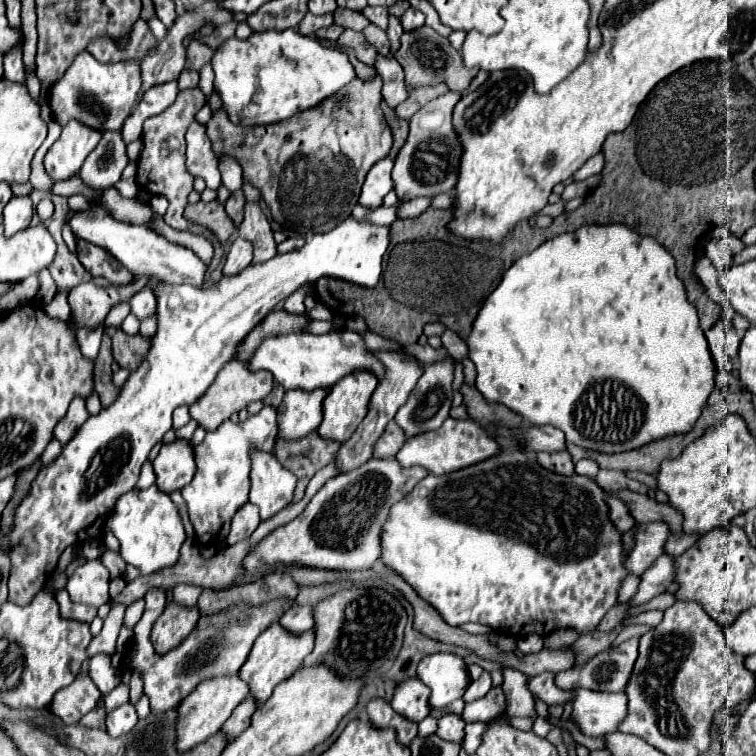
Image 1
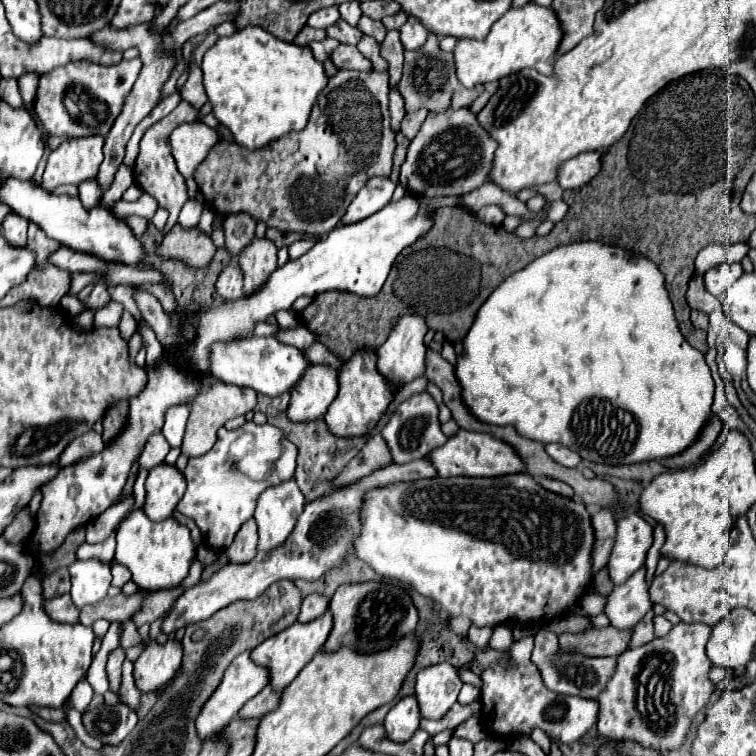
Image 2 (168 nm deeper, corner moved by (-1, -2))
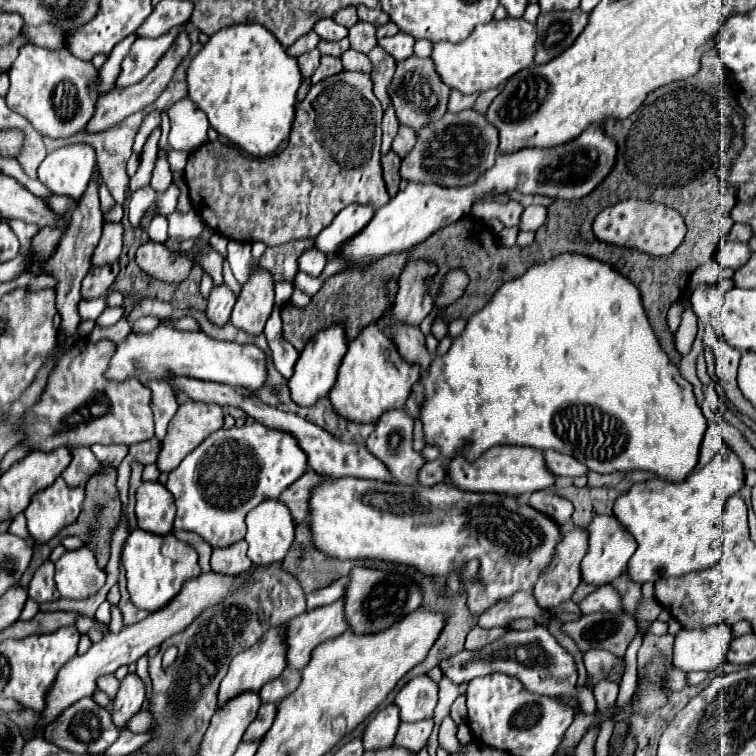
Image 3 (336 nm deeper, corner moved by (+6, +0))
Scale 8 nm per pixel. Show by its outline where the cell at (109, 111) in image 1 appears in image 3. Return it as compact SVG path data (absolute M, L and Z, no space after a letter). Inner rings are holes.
M25 42L9 70L9 78L11 88L5 96L7 106L25 116L43 136L69 138L81 132L95 114L95 104L99 100L99 70L91 62L73 56L69 50L51 52L33 42Z

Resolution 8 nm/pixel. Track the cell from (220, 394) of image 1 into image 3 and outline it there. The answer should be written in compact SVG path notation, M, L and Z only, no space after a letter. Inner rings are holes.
M185 400L175 418L169 424L167 430L167 438L161 442L161 452L157 458L159 470L161 472L171 472L191 450L195 450L195 446L199 446L211 432L223 428L223 420L227 416L227 410L219 404L205 404L205 402L195 402L195 400Z

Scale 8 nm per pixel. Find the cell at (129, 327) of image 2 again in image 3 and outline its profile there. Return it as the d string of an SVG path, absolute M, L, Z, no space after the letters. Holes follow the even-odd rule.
M123 306L121 308L107 308L99 318L97 318L97 326L103 326L103 328L107 328L107 326L113 326L121 316L123 316Z

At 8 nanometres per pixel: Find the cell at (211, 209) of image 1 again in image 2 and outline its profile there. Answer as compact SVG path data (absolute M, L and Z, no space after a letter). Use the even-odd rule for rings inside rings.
M176 224L164 236L164 240L162 240L162 244L158 246L156 252L162 258L182 260L190 268L204 268L212 260L216 246L198 228L184 230L180 224Z

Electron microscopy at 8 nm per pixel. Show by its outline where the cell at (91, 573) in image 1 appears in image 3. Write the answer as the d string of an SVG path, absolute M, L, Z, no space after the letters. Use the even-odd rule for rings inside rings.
M85 546L65 552L55 562L55 582L63 598L83 600L93 596L105 584L105 572Z

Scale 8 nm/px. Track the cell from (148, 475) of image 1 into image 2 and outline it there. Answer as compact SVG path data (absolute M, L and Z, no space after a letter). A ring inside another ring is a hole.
M126 498L122 502L118 502L116 506L110 506L106 512L102 512L96 520L88 522L86 524L86 542L88 544L98 544L98 542L104 542L112 530L116 528L116 524L126 516L126 512L132 508L132 502L134 498Z

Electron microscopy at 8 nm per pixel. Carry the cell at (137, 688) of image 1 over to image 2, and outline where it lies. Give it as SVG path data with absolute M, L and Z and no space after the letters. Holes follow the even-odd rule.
M126 620L126 622L122 622L120 646L126 650L126 648L130 648L130 646L134 646L134 644L142 644L142 640L140 640L140 634L138 634L138 630L136 630L134 622L132 622L132 620Z

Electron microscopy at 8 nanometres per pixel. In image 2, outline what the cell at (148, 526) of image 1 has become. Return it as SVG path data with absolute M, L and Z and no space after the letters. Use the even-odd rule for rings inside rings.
M134 510L126 520L120 522L116 542L114 560L126 566L138 588L146 592L178 588L188 576L190 564L196 556L196 546L190 540L190 530L186 526L178 524L174 518L152 522L148 516L144 516L142 510Z

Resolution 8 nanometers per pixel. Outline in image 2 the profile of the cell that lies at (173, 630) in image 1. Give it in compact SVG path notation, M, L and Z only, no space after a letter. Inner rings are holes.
M148 642L142 656L134 664L134 682L142 694L162 690L176 674L182 662L180 642Z

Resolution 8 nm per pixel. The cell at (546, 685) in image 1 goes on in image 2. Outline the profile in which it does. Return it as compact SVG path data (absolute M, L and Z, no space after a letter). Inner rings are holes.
M530 636L522 638L520 642L504 650L508 654L508 666L496 662L484 668L482 688L480 688L482 722L488 728L488 732L500 736L510 736L510 734L530 736L534 728L540 728L554 742L574 744L582 740L582 736L598 720L598 702L580 696L564 696L548 690L540 680L538 668L530 662L532 644L534 638Z

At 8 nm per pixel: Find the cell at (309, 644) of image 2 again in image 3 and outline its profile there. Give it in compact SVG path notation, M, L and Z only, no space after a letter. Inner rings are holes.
M343 600L291 618L285 624L287 668L303 670L311 660L315 646L337 638L347 628L349 626L343 618Z

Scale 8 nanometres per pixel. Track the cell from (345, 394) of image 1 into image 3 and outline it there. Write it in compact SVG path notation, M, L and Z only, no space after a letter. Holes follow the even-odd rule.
M377 324L365 328L347 348L347 354L343 356L337 382L333 390L329 392L329 400L333 404L333 410L349 418L349 422L367 424L377 422L379 416L393 408L403 408L405 400L411 392L411 386L421 378L419 366L411 366L409 362L403 362L399 358L397 348L391 344L391 340L385 338L385 334L379 330Z

